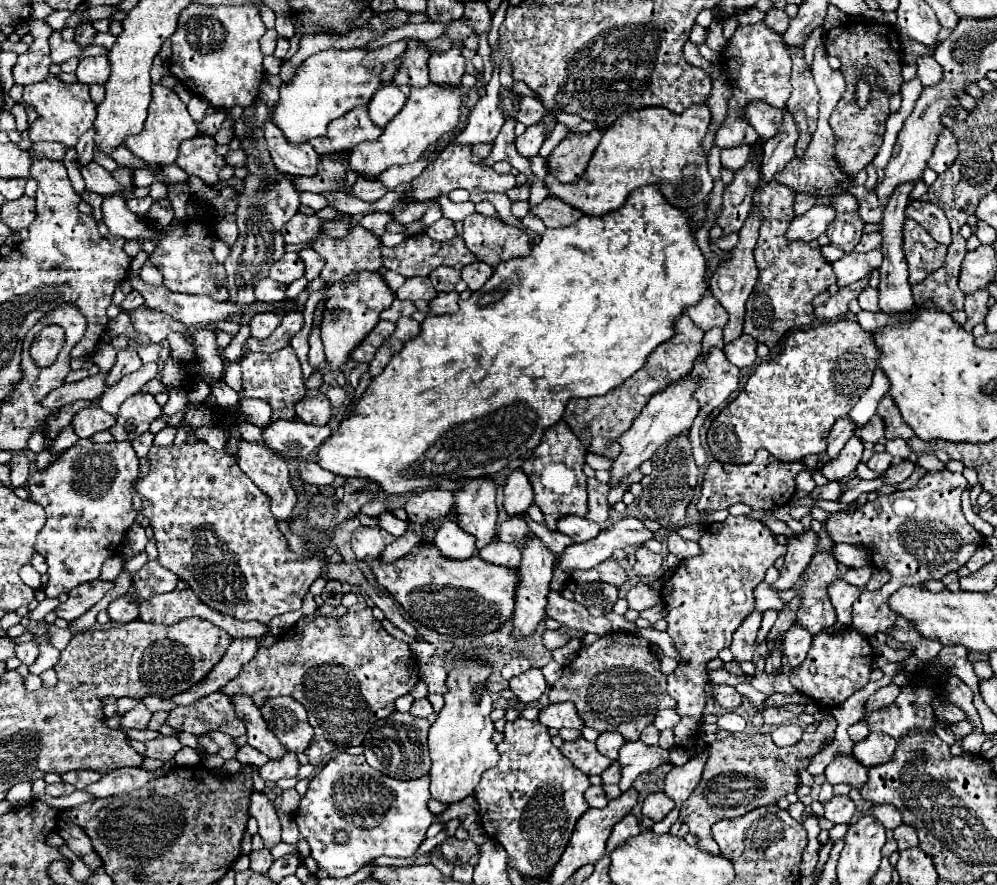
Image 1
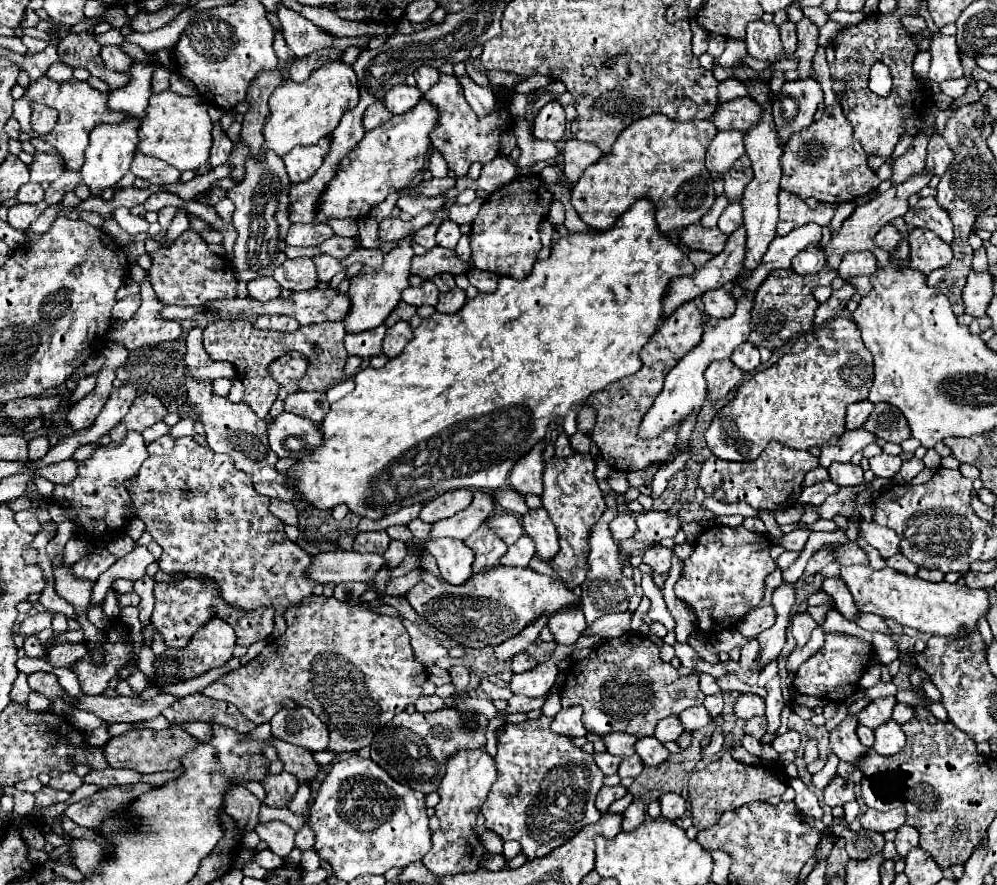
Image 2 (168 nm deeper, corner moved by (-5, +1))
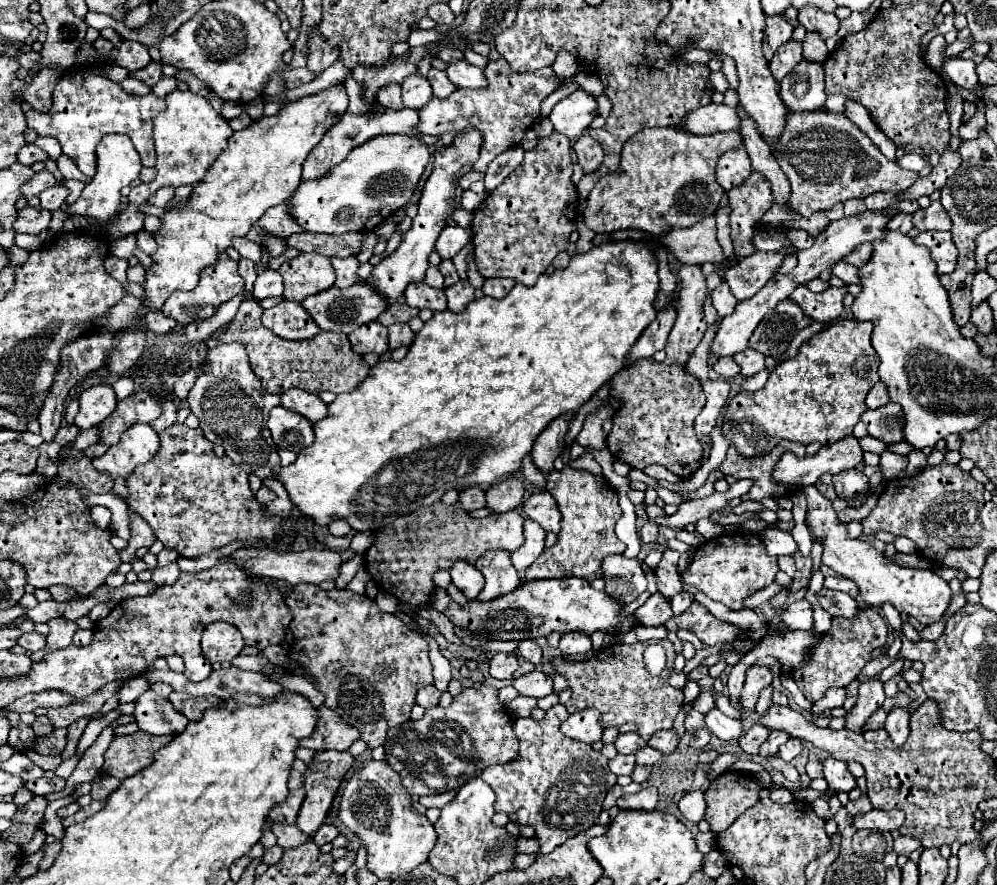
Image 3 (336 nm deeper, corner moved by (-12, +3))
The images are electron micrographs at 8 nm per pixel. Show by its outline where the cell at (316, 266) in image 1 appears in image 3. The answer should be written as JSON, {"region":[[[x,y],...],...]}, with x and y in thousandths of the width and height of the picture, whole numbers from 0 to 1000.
{"region":[[[353,288],[353,290],[331,290],[333,299],[335,299],[335,306],[337,306],[337,324],[351,324],[355,320],[359,320],[359,311],[357,311],[357,304],[359,304],[359,293]]]}

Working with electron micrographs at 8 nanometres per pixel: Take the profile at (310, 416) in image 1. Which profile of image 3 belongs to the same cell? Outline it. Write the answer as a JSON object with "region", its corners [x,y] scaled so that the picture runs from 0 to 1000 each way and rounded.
{"region":[[[293,440],[293,442],[285,444],[285,449],[281,449],[281,458],[285,462],[305,469],[313,478],[325,473],[329,467],[329,458],[317,444],[309,444],[303,440]]]}

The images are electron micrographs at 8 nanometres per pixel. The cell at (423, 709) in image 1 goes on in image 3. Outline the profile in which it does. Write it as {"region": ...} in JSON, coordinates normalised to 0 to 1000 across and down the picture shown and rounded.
{"region":[[[429,774],[429,776],[421,779],[421,783],[417,788],[417,794],[425,801],[433,801],[433,799],[439,799],[441,788],[443,788],[443,781],[439,781],[435,774]]]}

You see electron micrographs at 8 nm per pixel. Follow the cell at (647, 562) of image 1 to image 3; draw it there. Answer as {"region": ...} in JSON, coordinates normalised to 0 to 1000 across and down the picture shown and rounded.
{"region":[[[666,620],[666,629],[660,636],[660,641],[656,643],[658,645],[660,668],[664,672],[668,672],[668,675],[674,675],[674,672],[678,672],[678,670],[684,668],[684,656],[682,656],[682,650],[678,645],[680,632],[682,632],[682,625],[680,623]]]}

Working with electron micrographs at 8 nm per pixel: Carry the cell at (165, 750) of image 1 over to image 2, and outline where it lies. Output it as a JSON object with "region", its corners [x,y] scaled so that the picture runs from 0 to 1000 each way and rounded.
{"region":[[[170,821],[170,824],[161,824],[161,826],[151,826],[151,824],[131,824],[125,826],[119,833],[113,833],[107,842],[105,842],[105,858],[109,858],[109,867],[115,869],[133,869],[137,873],[157,873],[157,871],[176,871],[182,864],[182,855],[192,849],[194,844],[198,844],[198,835],[192,833],[188,826],[180,824],[180,821]]]}

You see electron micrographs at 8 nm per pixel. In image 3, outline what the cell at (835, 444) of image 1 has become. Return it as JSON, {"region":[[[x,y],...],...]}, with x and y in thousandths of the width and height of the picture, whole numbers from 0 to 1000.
{"region":[[[879,433],[869,449],[869,460],[879,462],[879,460],[885,460],[887,455],[891,455],[891,442],[887,440],[885,433]]]}

